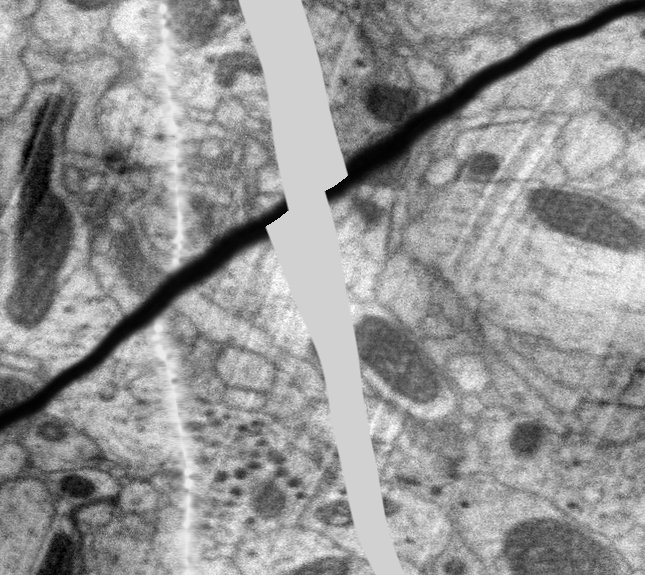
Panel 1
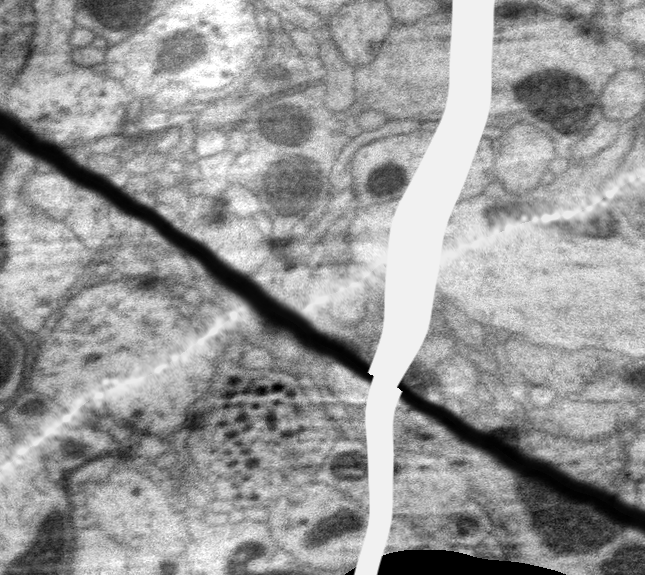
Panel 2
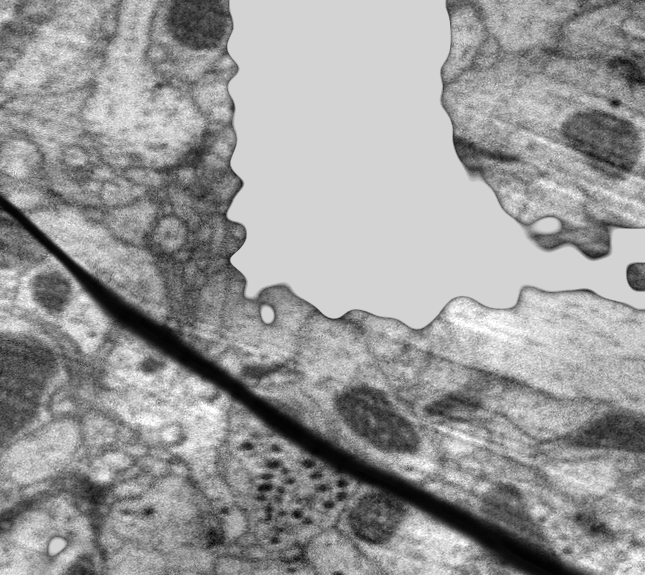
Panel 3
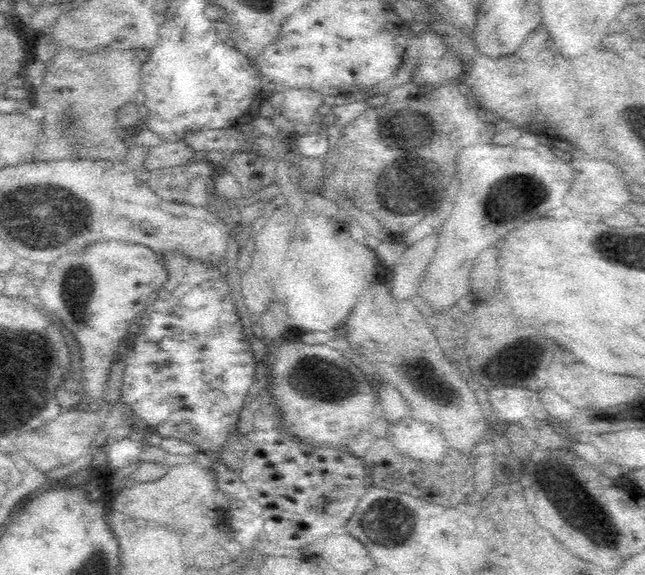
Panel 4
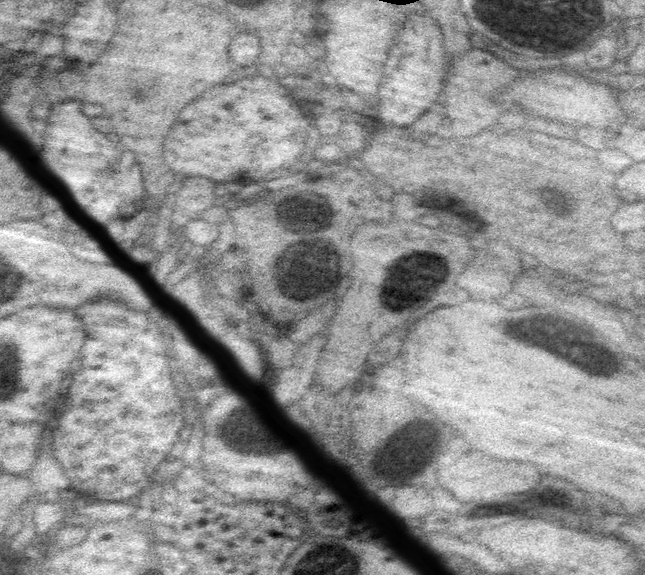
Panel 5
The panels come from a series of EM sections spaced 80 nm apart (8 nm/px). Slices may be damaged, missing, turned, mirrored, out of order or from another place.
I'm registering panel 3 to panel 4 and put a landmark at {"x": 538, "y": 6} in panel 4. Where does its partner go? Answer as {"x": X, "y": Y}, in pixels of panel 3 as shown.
{"x": 485, "y": 22}

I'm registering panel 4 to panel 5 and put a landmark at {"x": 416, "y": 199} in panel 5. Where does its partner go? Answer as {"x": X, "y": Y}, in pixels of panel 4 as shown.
{"x": 515, "y": 121}

